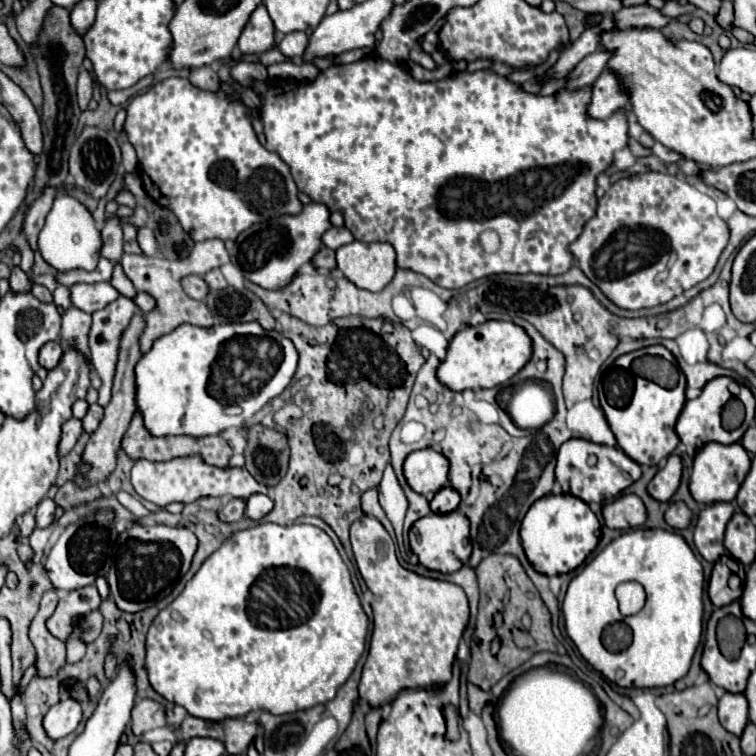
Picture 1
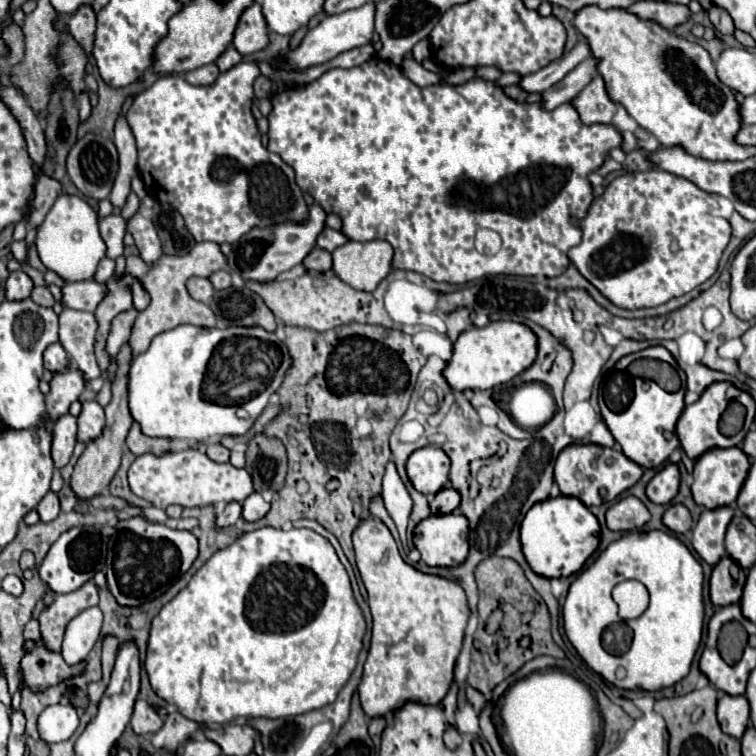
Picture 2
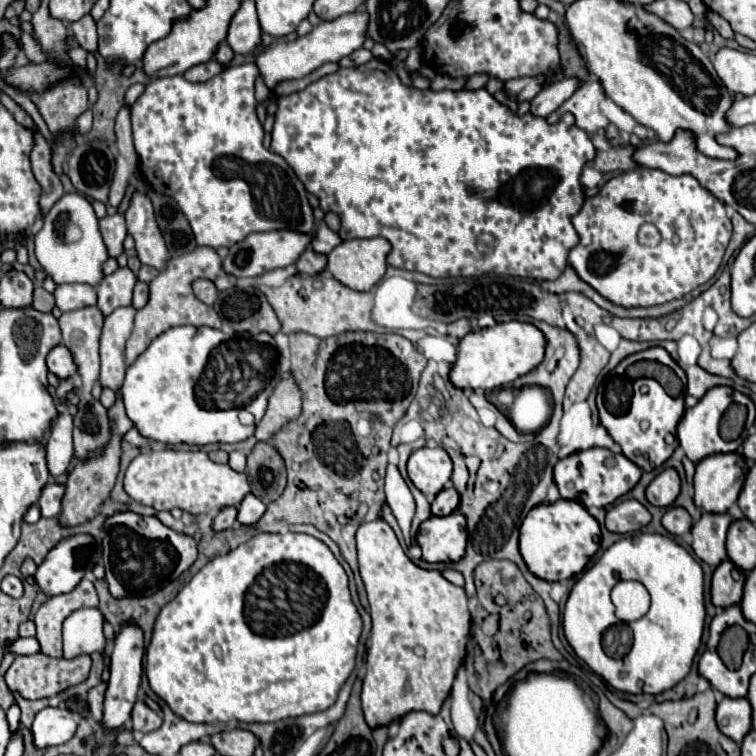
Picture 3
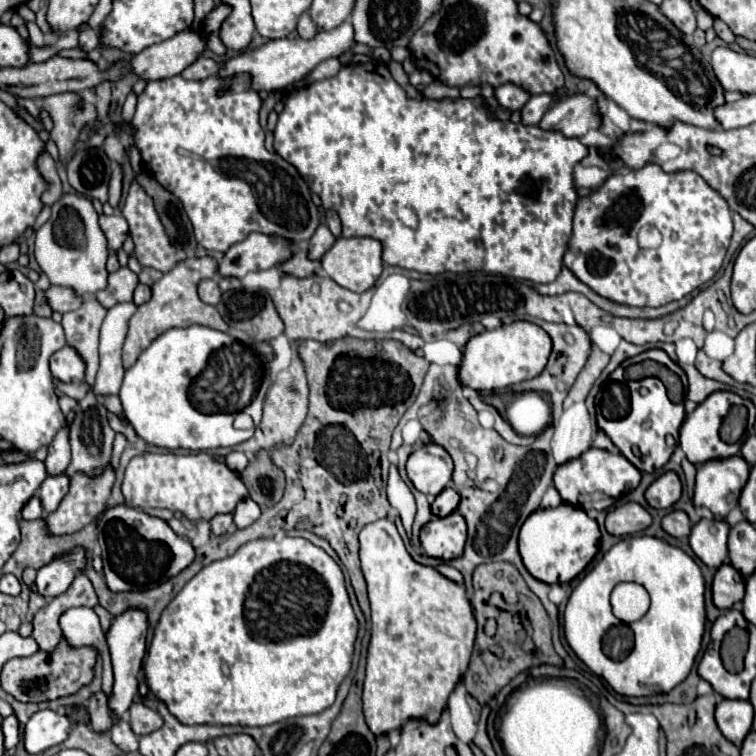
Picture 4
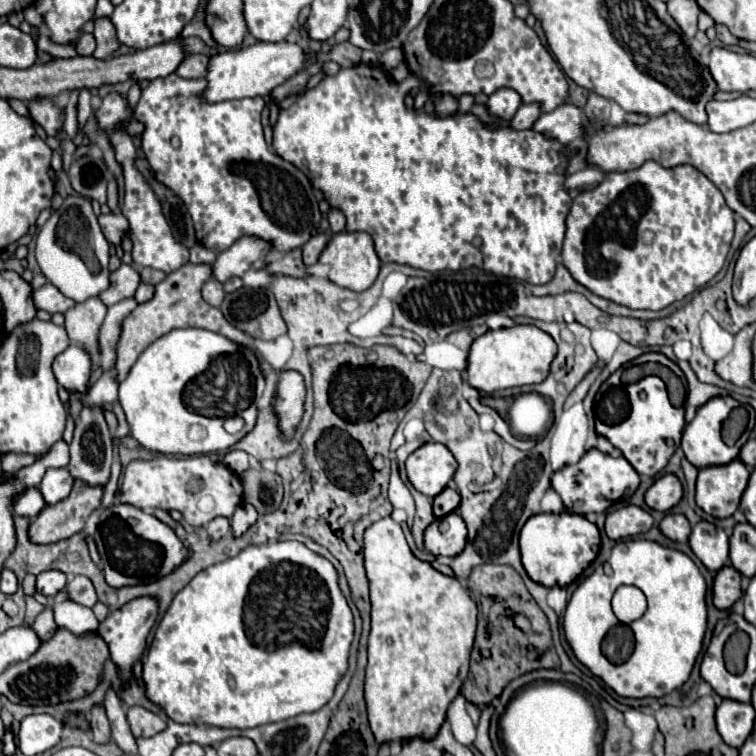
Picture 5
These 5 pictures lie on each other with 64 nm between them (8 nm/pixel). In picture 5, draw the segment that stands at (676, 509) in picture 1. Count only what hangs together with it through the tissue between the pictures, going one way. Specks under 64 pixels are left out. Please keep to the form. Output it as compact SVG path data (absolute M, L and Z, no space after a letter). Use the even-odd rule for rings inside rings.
M668 514L660 522L660 532L674 542L688 542L690 524L688 524L686 516L682 516L682 514Z

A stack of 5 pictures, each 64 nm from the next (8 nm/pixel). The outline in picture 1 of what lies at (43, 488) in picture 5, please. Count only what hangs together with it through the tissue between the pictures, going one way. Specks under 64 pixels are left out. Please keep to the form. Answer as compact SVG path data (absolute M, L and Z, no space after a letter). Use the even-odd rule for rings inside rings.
M44 498L36 506L36 528L48 528L56 520L56 502L52 498Z

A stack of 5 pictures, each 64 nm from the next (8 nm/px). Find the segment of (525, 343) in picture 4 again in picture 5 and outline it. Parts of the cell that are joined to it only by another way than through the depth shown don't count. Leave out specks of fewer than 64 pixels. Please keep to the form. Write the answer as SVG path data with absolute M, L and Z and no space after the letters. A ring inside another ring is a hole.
M512 326L488 330L472 342L466 380L482 392L496 392L514 386L540 384L550 374L550 364L556 358L556 342L536 326Z

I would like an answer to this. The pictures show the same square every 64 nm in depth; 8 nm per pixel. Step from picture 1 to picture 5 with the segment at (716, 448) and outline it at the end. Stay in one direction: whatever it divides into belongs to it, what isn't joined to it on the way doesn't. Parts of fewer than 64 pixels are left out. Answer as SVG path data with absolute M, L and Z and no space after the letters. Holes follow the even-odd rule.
M740 460L726 466L702 468L696 482L696 504L714 518L730 518L748 484L748 468Z

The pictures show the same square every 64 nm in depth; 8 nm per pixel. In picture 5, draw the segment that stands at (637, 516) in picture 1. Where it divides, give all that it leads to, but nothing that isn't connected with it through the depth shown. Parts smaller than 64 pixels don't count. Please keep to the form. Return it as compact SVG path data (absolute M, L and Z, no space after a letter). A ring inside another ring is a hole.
M624 506L606 516L606 536L620 540L628 536L640 536L652 528L652 516L640 506Z

